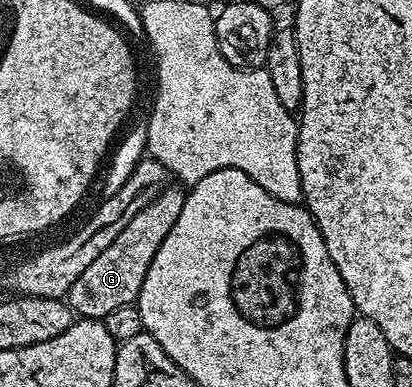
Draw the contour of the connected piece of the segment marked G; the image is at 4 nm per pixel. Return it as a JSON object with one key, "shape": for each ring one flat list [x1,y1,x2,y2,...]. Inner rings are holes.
{"shape":[[182,187,179,188,164,188,160,196,153,198,153,202,141,209,133,222,129,222,129,226,125,226,125,230,121,230,121,234,113,238,112,244,98,258,93,258,85,274,81,274,77,282,73,282,65,299,76,317,102,320,112,310,138,301,145,274,149,274,149,266,153,266,153,258,157,258,161,242,165,242,169,230,173,230,173,225,177,223,181,206,185,206,185,192]]}

